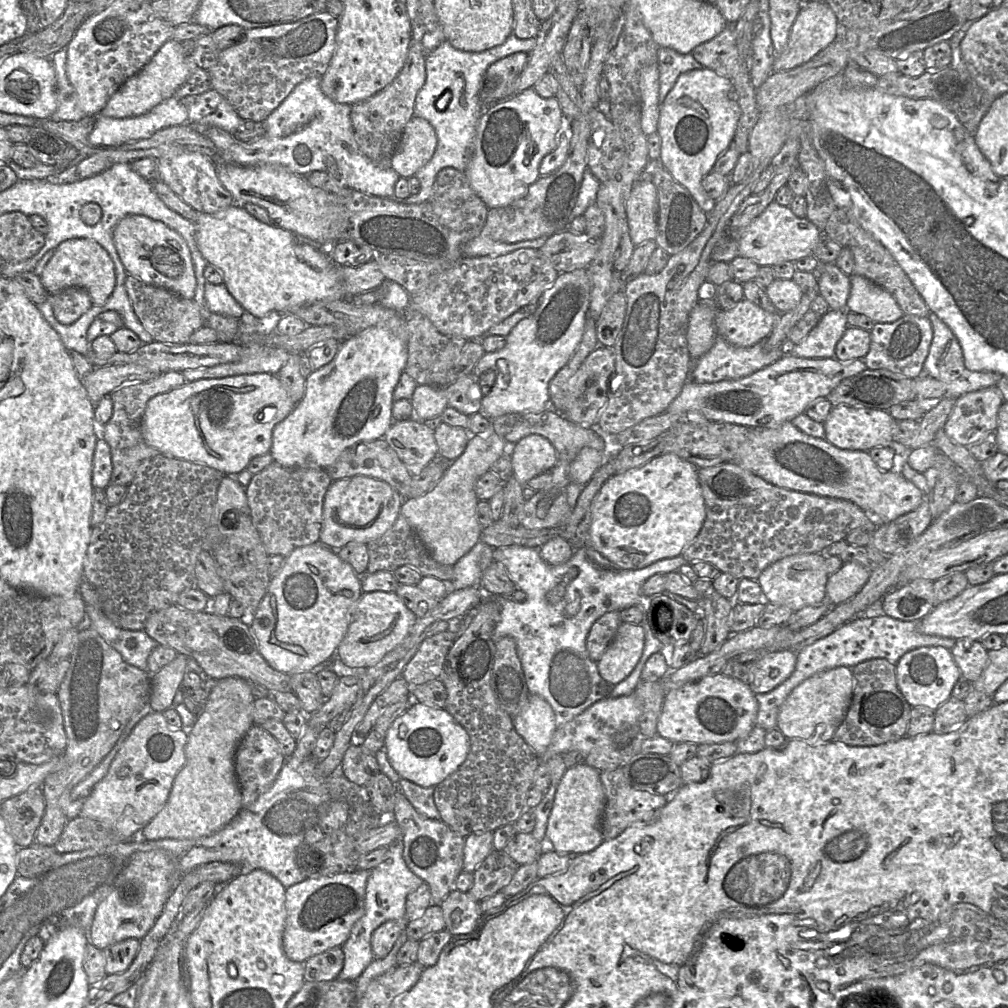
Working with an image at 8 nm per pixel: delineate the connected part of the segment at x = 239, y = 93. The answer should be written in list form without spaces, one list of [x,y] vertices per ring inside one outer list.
[[[323,11],[294,22],[245,29],[242,38],[222,49],[217,63],[206,70],[210,76],[211,89],[220,93],[242,119],[264,121],[298,83],[309,76],[322,76],[325,73],[335,51],[338,24],[335,16]]]

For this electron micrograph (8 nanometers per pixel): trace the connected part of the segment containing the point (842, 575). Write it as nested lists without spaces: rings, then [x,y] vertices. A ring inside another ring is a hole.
[[[858,563],[843,564],[836,572],[829,575],[826,584],[826,601],[839,605],[851,599],[867,582],[871,572]]]

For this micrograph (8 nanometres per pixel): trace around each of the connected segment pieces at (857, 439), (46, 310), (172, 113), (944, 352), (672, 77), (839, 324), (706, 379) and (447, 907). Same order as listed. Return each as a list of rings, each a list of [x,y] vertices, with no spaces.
[[[839,405],[831,409],[822,424],[825,429],[825,439],[834,446],[841,449],[868,452],[875,447],[894,445],[892,432],[896,421],[885,410]]]
[[[49,300],[36,304],[39,311],[51,327],[58,333],[62,343],[66,349],[77,351],[78,353],[88,357],[89,342],[87,341],[87,330],[93,320],[101,313],[107,311],[105,305],[92,307],[85,312],[74,323],[64,325],[61,324],[54,316],[52,306]]]
[[[174,96],[165,99],[138,116],[112,118],[99,113],[86,115],[95,116],[88,141],[93,146],[118,146],[149,137],[165,127],[183,124],[188,121],[188,110],[179,99]]]
[[[929,312],[928,319],[933,330],[933,339],[923,364],[923,375],[930,376],[946,385],[943,398],[955,398],[981,389],[995,387],[1001,375],[994,372],[973,372],[965,368],[959,342],[949,327],[934,313]]]
[[[661,47],[658,50],[659,69],[659,102],[660,107],[667,94],[674,86],[678,77],[687,71],[703,69],[704,66],[698,63],[692,56],[692,52],[681,54],[671,48]]]
[[[829,309],[793,350],[801,358],[834,358],[838,341],[848,327],[847,311]]]
[[[717,336],[711,349],[697,360],[694,367],[692,361],[691,378],[699,384],[737,380],[773,364],[781,357],[783,357],[781,348],[766,351],[763,341],[751,347],[736,347],[729,344],[722,336]]]
[[[453,889],[441,902],[445,929],[454,936],[467,935],[477,926],[482,915],[479,902],[468,892]]]

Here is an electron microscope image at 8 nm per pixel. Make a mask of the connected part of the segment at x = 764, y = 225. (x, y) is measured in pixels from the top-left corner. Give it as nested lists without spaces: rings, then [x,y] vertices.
[[[772,201],[738,240],[739,256],[753,260],[760,267],[774,266],[784,261],[795,262],[813,254],[822,233],[808,218],[799,218],[789,206]]]

